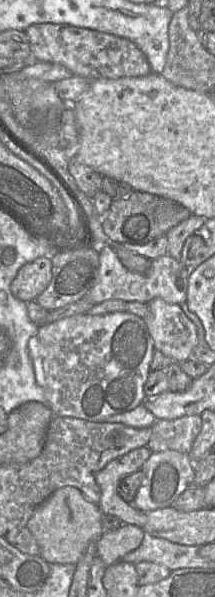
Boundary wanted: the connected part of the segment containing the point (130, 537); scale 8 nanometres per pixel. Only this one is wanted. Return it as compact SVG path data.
M123 523L118 529L101 535L96 541L96 555L109 566L121 561L126 554L137 549L143 537L142 528Z

